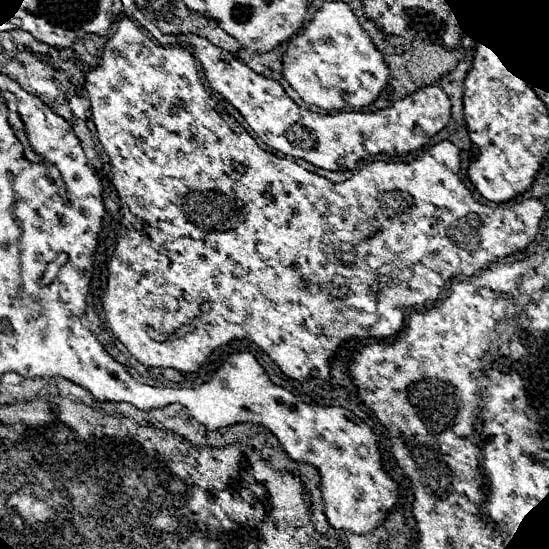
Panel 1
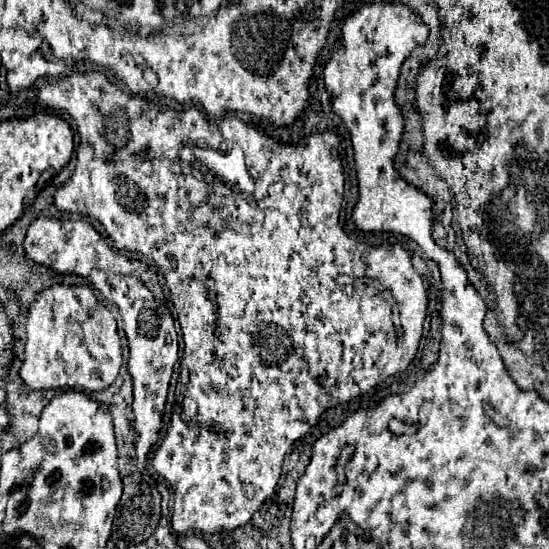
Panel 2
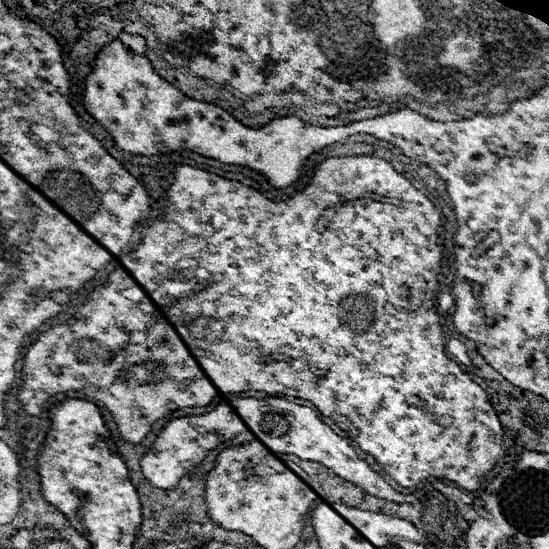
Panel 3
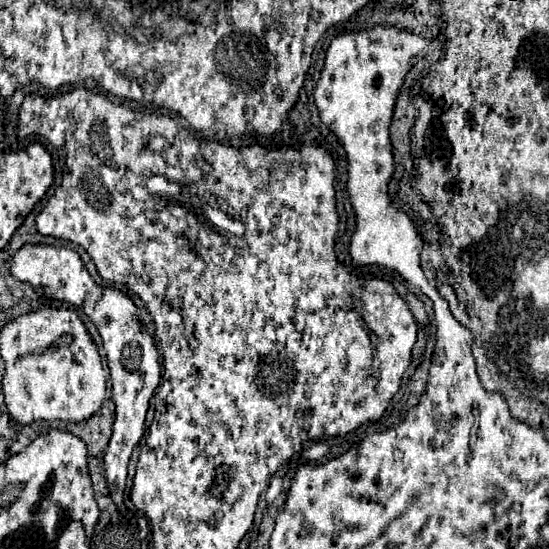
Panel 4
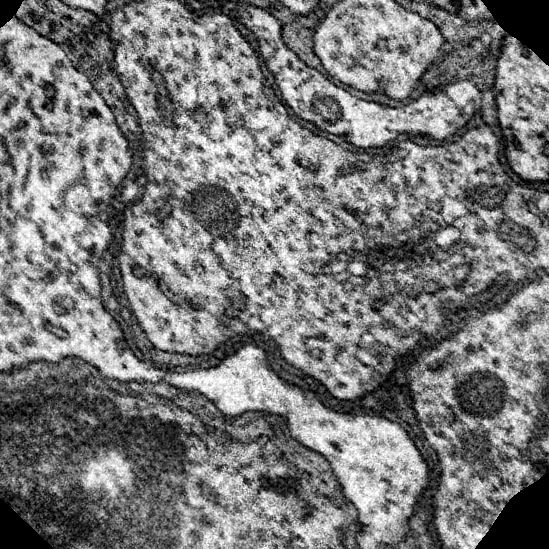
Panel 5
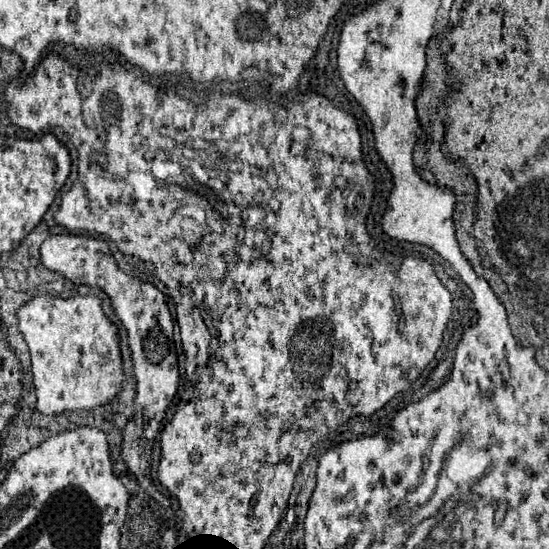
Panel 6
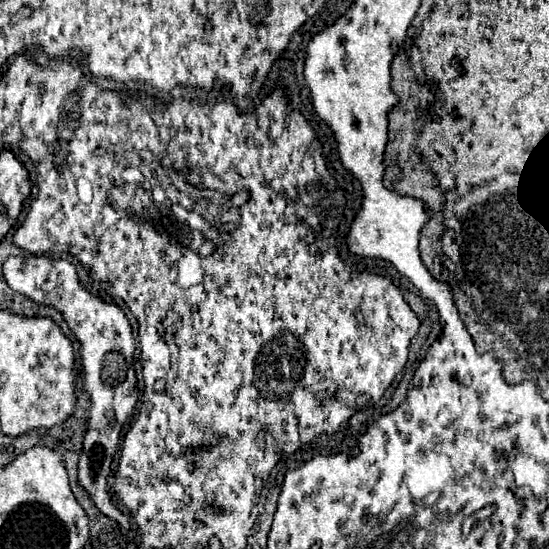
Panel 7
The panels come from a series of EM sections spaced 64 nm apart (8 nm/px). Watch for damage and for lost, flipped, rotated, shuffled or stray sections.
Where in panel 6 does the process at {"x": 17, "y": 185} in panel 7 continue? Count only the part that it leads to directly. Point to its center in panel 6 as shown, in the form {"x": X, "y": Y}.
{"x": 8, "y": 186}

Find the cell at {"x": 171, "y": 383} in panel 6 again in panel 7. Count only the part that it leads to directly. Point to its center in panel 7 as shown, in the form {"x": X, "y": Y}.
{"x": 107, "y": 342}

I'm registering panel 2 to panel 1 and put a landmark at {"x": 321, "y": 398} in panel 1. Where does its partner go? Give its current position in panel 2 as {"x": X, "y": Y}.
{"x": 337, "y": 137}

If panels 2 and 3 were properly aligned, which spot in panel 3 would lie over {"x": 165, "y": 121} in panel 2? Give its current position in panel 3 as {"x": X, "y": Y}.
{"x": 115, "y": 305}

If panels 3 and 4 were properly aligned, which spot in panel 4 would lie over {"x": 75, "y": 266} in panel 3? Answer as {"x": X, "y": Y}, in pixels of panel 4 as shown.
{"x": 173, "y": 101}

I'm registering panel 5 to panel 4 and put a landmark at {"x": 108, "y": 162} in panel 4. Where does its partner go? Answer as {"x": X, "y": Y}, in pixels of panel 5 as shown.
{"x": 485, "y": 223}

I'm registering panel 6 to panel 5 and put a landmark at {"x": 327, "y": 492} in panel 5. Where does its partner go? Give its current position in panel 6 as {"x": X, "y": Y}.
{"x": 433, "y": 76}

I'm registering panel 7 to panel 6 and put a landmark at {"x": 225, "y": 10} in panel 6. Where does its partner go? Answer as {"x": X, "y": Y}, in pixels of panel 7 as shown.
{"x": 188, "y": 29}

